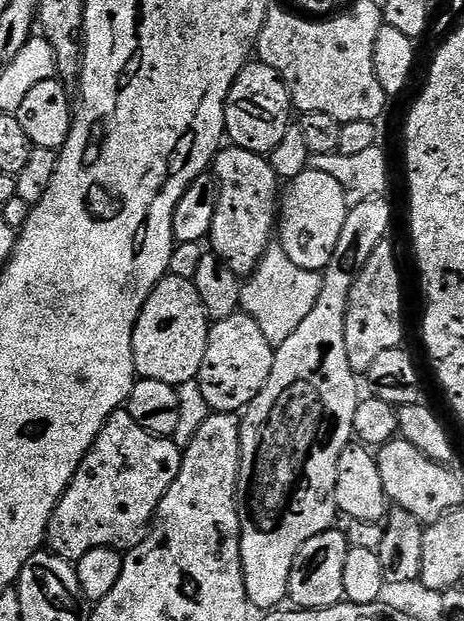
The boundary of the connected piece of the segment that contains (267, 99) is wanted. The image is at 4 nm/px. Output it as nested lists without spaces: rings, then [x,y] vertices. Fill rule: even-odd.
[[[251,60],[231,86],[225,104],[223,129],[230,145],[267,156],[273,148],[277,148],[277,144],[281,144],[285,132],[292,126],[291,114],[293,115],[291,97],[281,76],[264,62]]]

